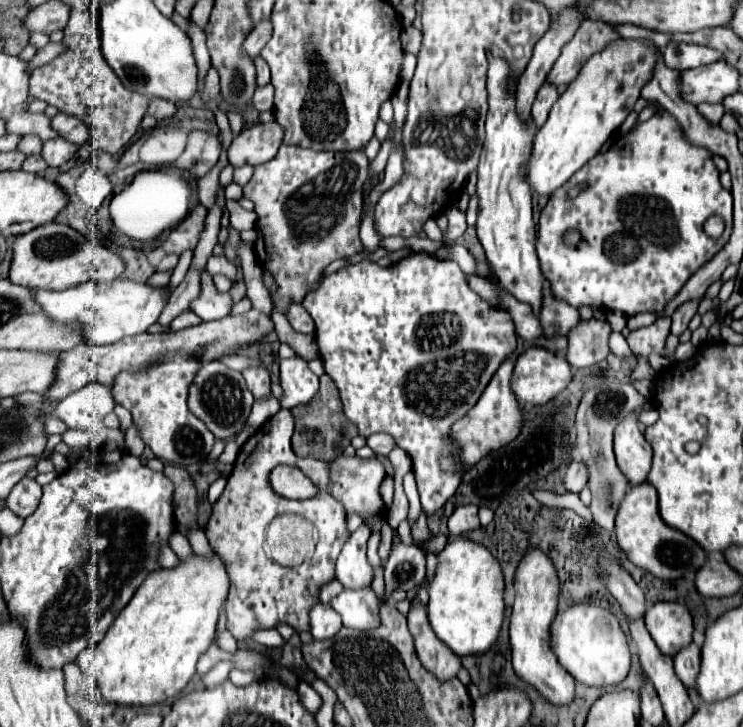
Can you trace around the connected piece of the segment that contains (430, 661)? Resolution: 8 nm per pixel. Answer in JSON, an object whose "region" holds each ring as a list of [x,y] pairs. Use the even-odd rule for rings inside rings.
{"region":[[[412,603],[410,613],[408,613],[408,629],[414,637],[414,645],[416,645],[416,655],[420,659],[420,663],[442,683],[452,681],[458,671],[462,669],[460,657],[454,655],[454,651],[450,651],[450,647],[446,647],[446,643],[442,643],[426,617],[426,609],[420,603]]]}

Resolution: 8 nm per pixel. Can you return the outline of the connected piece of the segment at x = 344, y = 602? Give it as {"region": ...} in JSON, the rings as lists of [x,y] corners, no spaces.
{"region":[[[370,587],[344,589],[332,597],[330,607],[342,617],[344,627],[368,631],[378,625],[378,597]]]}

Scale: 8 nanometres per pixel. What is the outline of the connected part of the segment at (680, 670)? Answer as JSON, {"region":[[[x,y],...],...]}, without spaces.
{"region":[[[690,643],[690,645],[682,647],[674,655],[674,669],[676,669],[678,679],[686,687],[694,687],[694,679],[700,671],[700,647],[696,643]]]}

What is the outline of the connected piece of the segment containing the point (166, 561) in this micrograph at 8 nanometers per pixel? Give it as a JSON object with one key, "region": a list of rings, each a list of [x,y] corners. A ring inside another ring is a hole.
{"region":[[[162,547],[162,561],[160,563],[164,569],[172,569],[172,567],[178,567],[180,559],[176,557],[176,553],[170,547]]]}

